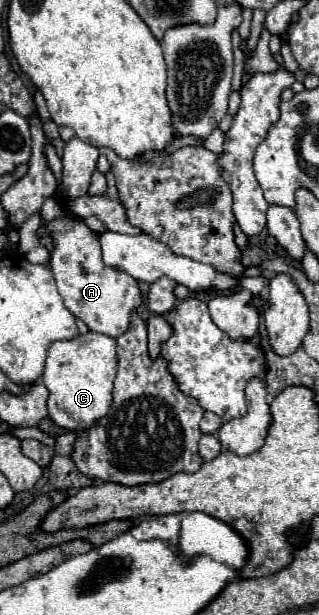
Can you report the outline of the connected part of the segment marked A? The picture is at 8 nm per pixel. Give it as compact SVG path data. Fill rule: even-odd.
M58 218L48 222L48 230L54 240L54 252L50 258L50 268L54 272L58 290L64 298L66 308L86 322L92 332L118 338L128 330L130 312L142 304L138 282L126 272L116 272L108 268L100 256L100 244L96 244L96 232L92 232L84 222L72 218Z

